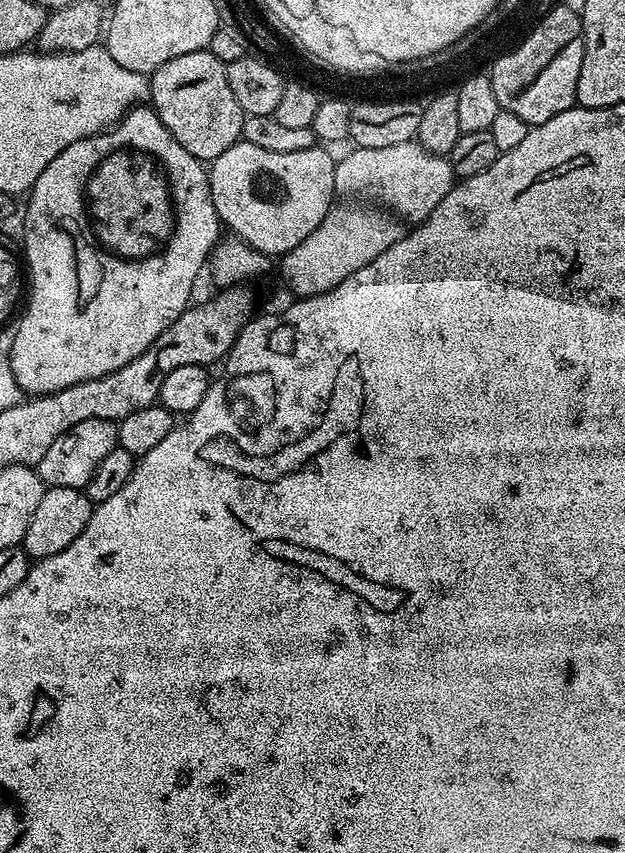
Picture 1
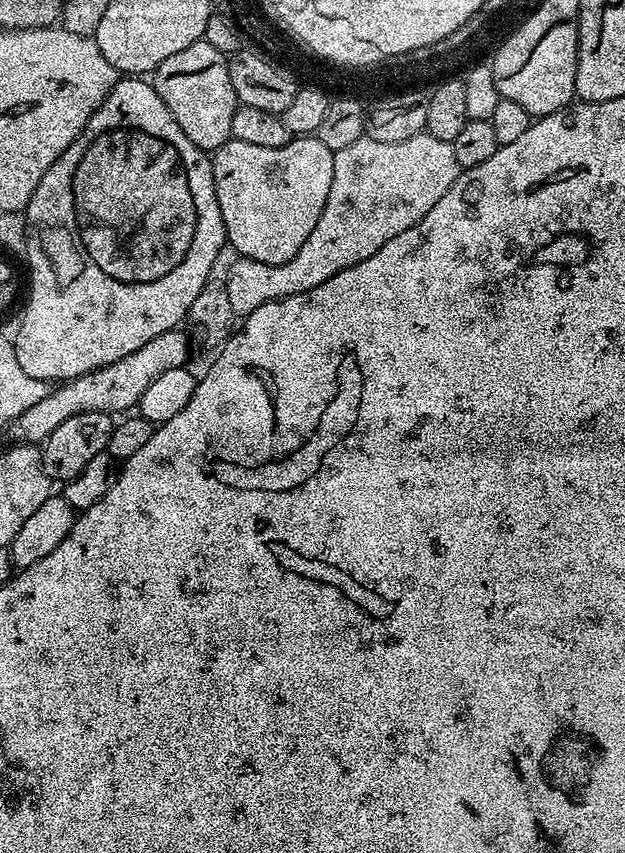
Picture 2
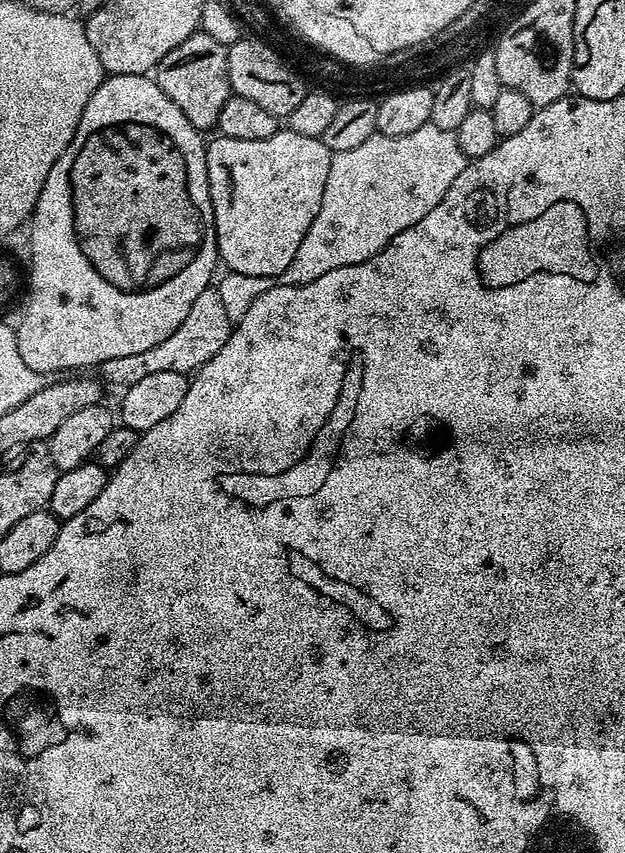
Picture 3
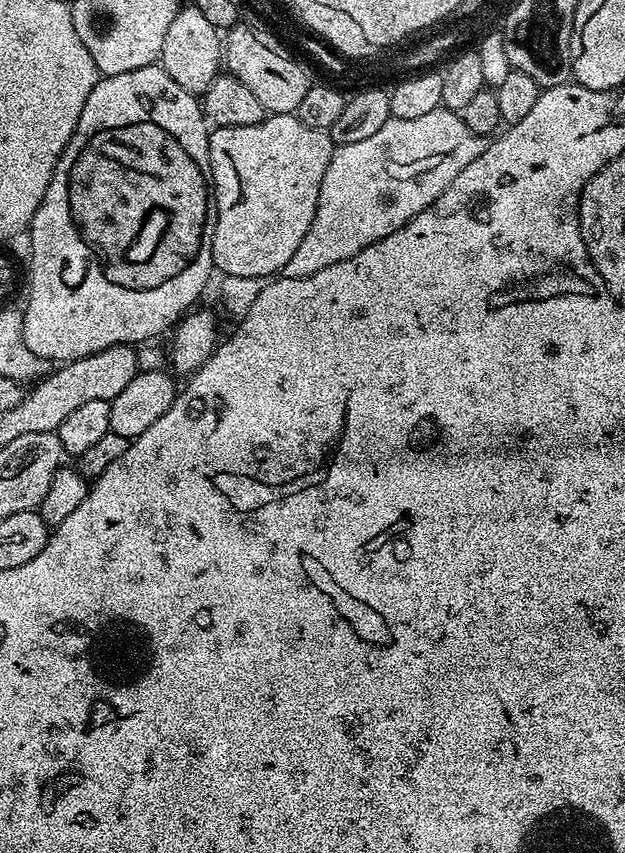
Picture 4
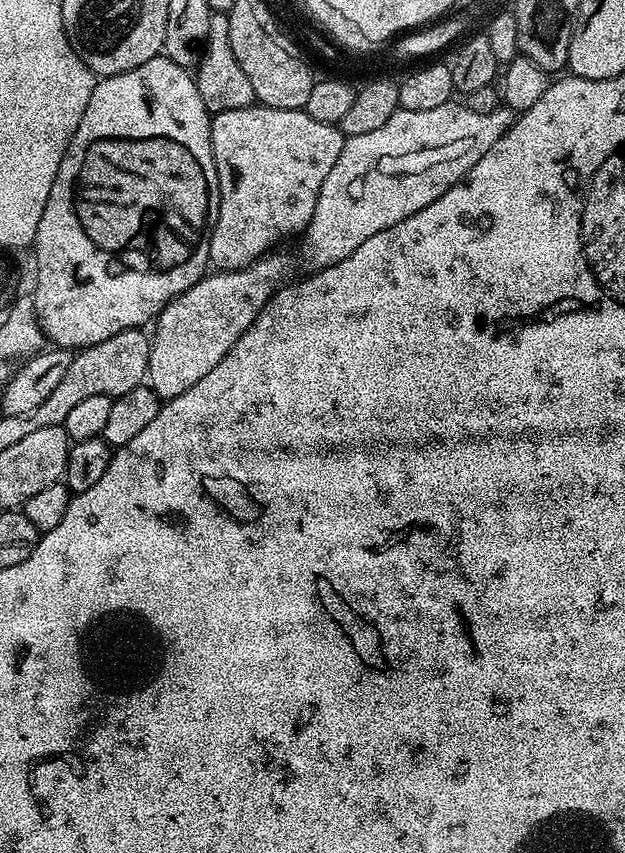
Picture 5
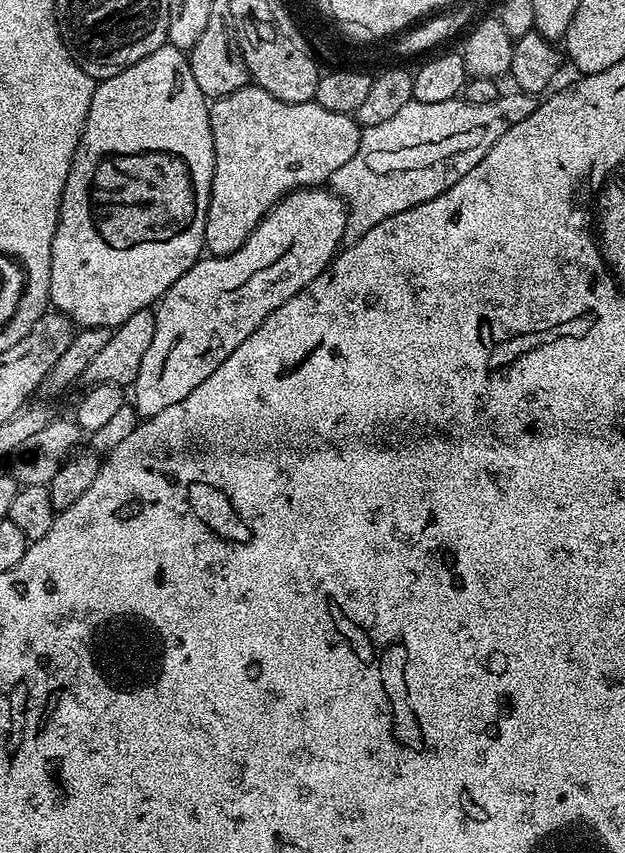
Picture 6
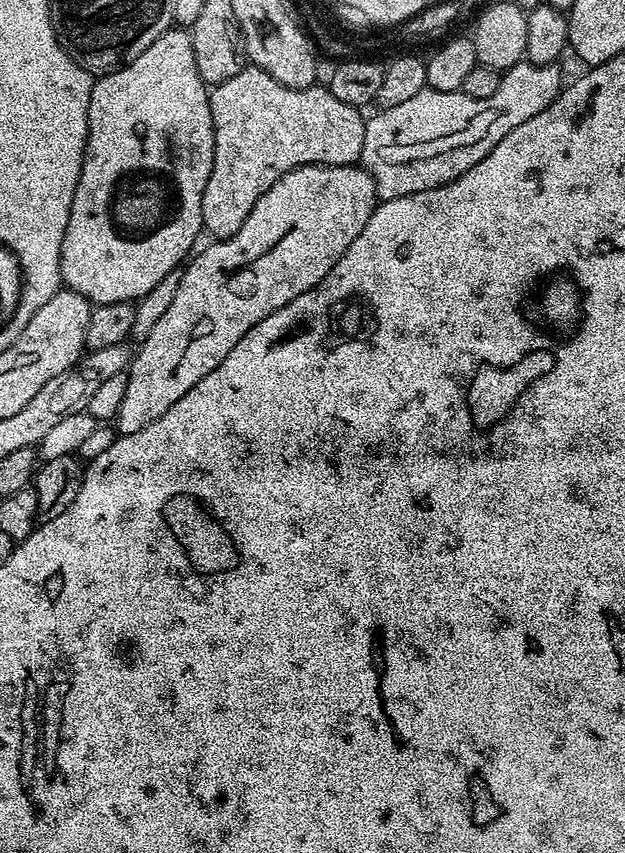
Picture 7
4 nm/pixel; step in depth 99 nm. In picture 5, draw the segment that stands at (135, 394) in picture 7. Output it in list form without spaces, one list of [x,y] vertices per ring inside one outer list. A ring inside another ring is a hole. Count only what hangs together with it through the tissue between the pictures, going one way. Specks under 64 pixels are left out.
[[[273,250],[263,256],[259,256],[254,263],[245,268],[235,268],[233,272],[223,270],[213,271],[206,274],[190,290],[178,294],[163,308],[154,321],[156,336],[151,337],[152,349],[150,350],[150,362],[148,363],[147,383],[160,397],[161,401],[167,402],[178,398],[186,390],[194,386],[194,382],[202,382],[222,358],[246,334],[246,330],[258,318],[268,300],[271,299],[278,285],[285,279],[288,272],[288,260],[280,253],[280,250]]]

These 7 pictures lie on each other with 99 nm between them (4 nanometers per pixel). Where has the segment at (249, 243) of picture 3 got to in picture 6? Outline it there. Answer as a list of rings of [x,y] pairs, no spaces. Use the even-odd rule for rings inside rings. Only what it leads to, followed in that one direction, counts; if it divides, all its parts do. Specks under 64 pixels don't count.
[[[255,86],[234,90],[234,94],[226,94],[220,100],[211,101],[208,117],[210,118],[210,130],[214,138],[214,158],[216,161],[214,162],[210,206],[208,207],[208,217],[206,218],[206,230],[204,231],[204,247],[214,256],[229,256],[234,250],[241,248],[248,235],[258,227],[261,218],[289,192],[295,192],[297,188],[314,188],[331,181],[334,170],[339,170],[341,166],[346,166],[346,162],[350,162],[350,158],[354,158],[354,154],[358,154],[358,142],[362,131],[361,126],[347,112],[326,110],[326,106],[316,103],[315,100],[307,100],[297,104],[282,102],[278,98],[274,98],[274,94],[266,94],[266,90]]]

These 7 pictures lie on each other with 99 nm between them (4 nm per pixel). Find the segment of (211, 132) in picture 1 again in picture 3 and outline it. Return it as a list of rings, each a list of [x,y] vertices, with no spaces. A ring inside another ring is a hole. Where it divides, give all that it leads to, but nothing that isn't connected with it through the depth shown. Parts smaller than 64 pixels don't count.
[[[199,30],[166,54],[155,69],[154,79],[162,94],[166,94],[166,98],[186,114],[188,121],[201,130],[216,128],[222,106],[233,95],[228,81],[227,47]]]

